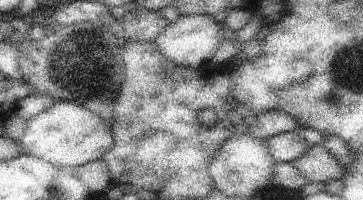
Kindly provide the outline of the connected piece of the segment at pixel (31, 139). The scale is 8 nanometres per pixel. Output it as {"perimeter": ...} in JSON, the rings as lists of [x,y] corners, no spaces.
{"perimeter":[[[56,101],[41,114],[27,120],[27,128],[20,144],[23,154],[44,158],[54,166],[68,170],[70,174],[77,174],[80,166],[103,159],[114,144],[114,134],[92,110],[76,102]]]}

